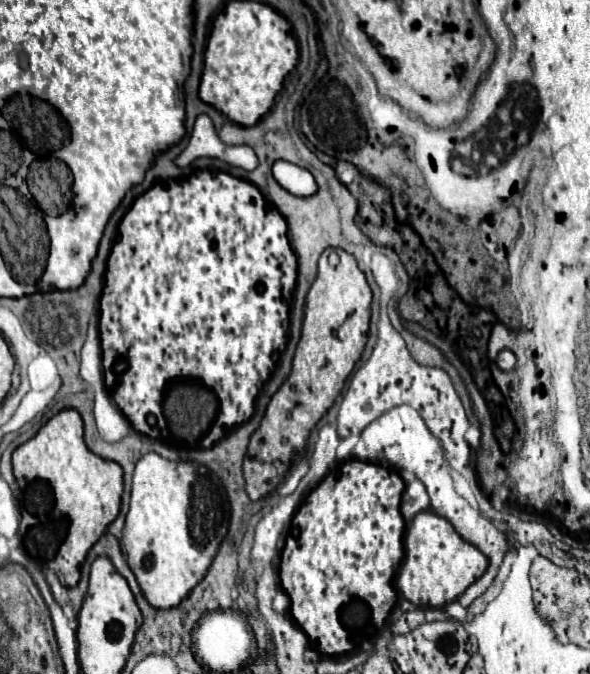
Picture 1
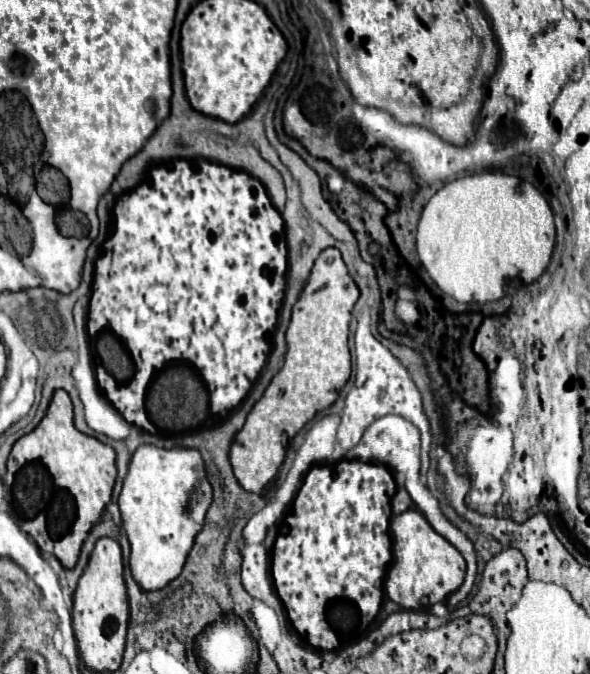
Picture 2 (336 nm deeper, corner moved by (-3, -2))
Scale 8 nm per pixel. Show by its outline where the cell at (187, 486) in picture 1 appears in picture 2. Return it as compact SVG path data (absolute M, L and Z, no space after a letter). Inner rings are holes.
M152 444L138 446L130 460L118 504L122 526L132 548L132 576L142 590L160 590L180 576L212 504L212 486L204 470L202 454L194 448L166 450Z

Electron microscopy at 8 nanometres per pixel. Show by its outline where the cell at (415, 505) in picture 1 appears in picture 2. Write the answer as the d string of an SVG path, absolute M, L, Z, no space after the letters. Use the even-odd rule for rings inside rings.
M398 488L396 496L392 498L392 514L398 516L398 514L406 512L408 508L412 508L412 498L410 498L410 494L404 488Z

